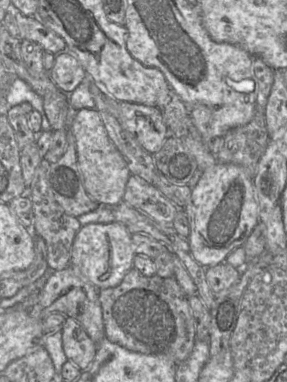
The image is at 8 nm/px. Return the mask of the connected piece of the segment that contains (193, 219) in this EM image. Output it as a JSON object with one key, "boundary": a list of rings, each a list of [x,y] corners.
{"boundary":[[[220,162],[202,172],[196,185],[191,188],[188,203],[178,210],[185,212],[189,222],[190,234],[187,240],[191,255],[203,267],[225,262],[231,251],[244,245],[253,228],[260,221],[259,206],[251,175],[238,165]]]}

